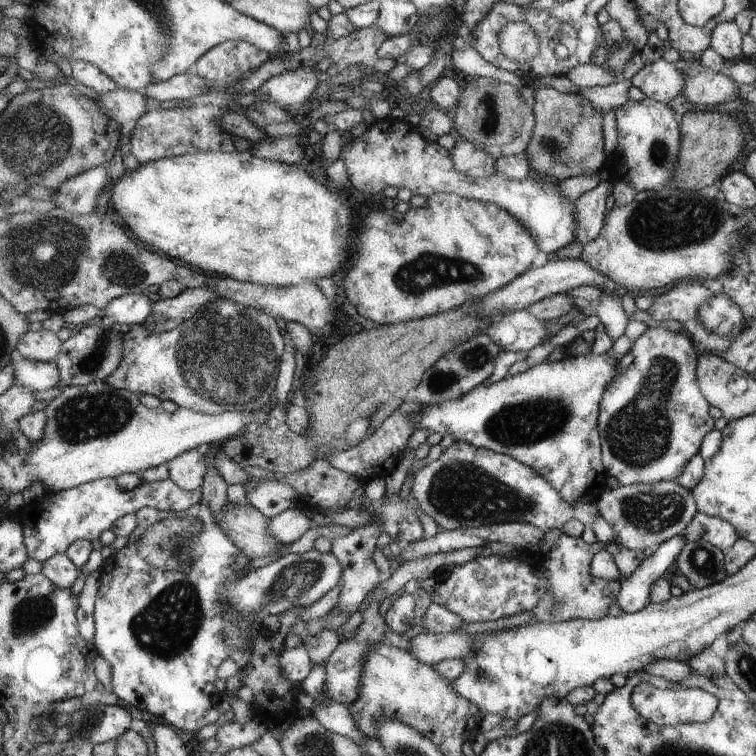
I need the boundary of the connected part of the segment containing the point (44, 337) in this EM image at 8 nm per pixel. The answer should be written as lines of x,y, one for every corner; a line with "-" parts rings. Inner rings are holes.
45,329
26,332
17,344
23,358
38,362
54,362
60,355
61,347
62,342
56,333

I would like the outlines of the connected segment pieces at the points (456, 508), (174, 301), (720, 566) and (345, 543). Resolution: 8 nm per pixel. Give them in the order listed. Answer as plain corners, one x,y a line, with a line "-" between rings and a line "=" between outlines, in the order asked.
464,441
454,443
440,454
440,458
430,462
412,474
412,488
417,501
418,510
423,511
434,518
440,530
457,528
478,528
488,524
500,524
500,522
528,522
545,533
548,530
560,529
569,520
576,519
584,526
592,526
596,518
600,518
597,503
568,504
561,493
552,488
552,484
542,478
538,472
534,472
530,465
522,464
514,460
514,457
500,454
486,448
478,448
=
212,288
184,289
178,296
161,298
152,304
152,314
144,328
156,334
172,330
218,298
=
704,539
687,541
676,564
694,589
703,589
728,576
724,570
724,555
723,550
=
374,520
370,526
362,526
355,528
347,535
341,538
332,539
331,553
337,557
338,562
342,565
342,589
336,603
336,610
342,614
354,614
361,612
366,608
364,598
375,590
379,584
385,579
374,562
373,554
376,551
376,540
382,534
380,524

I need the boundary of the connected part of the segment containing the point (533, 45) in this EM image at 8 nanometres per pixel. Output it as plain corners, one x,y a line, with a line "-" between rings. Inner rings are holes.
508,22
502,32
498,32
500,52
508,60
528,62
538,56
540,40
526,22

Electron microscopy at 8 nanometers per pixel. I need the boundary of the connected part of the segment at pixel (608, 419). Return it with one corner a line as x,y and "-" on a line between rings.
648,327
634,340
630,352
617,362
621,374
610,382
602,395
596,428
604,453
604,465
608,469
608,476
614,477
622,485
675,481
693,456
699,454
706,433
714,429
714,420
708,414
710,403
701,392
697,378
697,358
700,353
686,334
689,333
683,327
679,331

